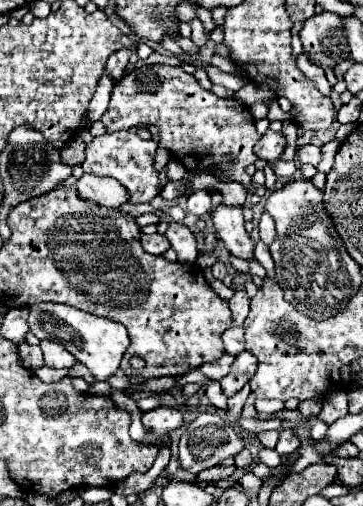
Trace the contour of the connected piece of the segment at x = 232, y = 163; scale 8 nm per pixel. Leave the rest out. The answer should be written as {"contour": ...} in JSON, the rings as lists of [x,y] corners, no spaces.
{"contour":[[[151,64],[151,66],[139,66],[133,72],[125,74],[121,80],[115,82],[109,108],[101,116],[101,122],[105,124],[107,132],[117,132],[117,130],[127,130],[131,126],[147,126],[155,124],[161,130],[161,148],[167,148],[171,154],[177,154],[189,170],[199,172],[199,170],[209,170],[209,168],[221,168],[225,170],[231,180],[241,182],[247,190],[251,188],[251,176],[245,174],[245,168],[249,164],[255,164],[257,156],[253,154],[253,146],[259,142],[259,132],[255,130],[255,120],[251,112],[233,98],[217,98],[209,90],[201,88],[193,74],[183,72],[181,68],[169,66],[169,64]]]}

